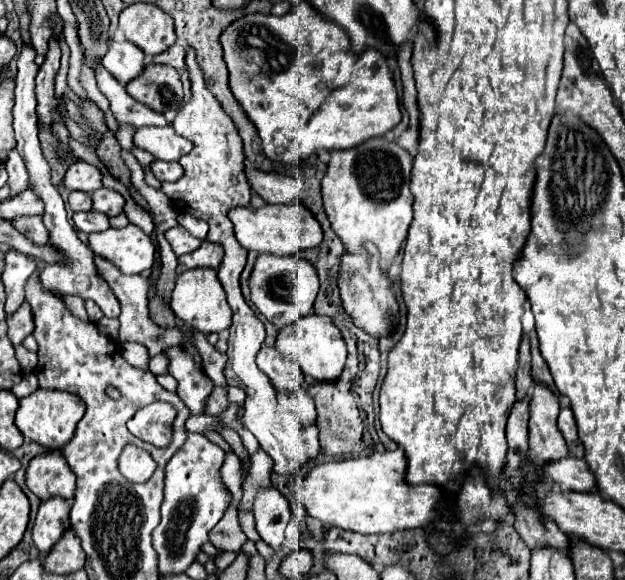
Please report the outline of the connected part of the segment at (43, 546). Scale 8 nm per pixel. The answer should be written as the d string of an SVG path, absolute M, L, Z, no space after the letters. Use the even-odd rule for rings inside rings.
M60 496L44 500L38 508L36 522L32 528L34 544L42 554L48 554L52 546L64 536L70 528L70 502L62 500Z

